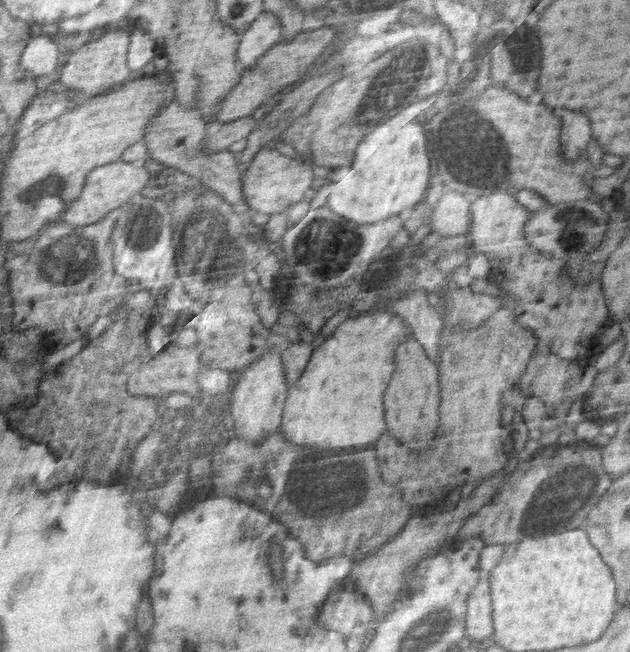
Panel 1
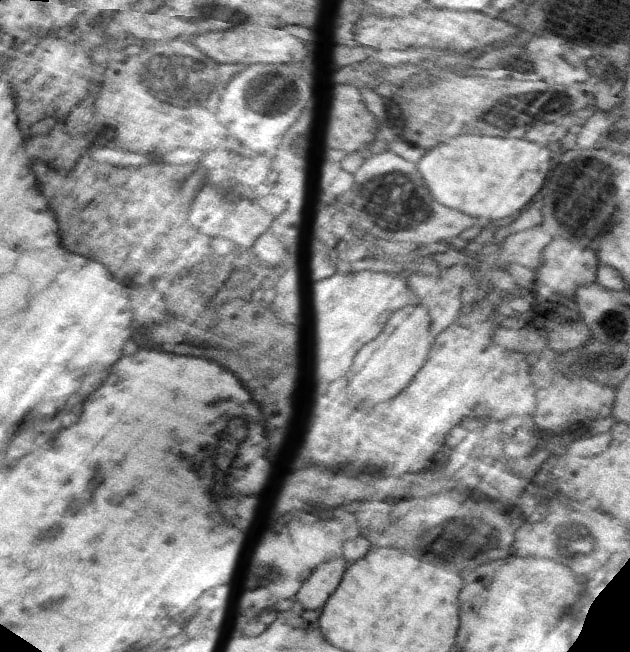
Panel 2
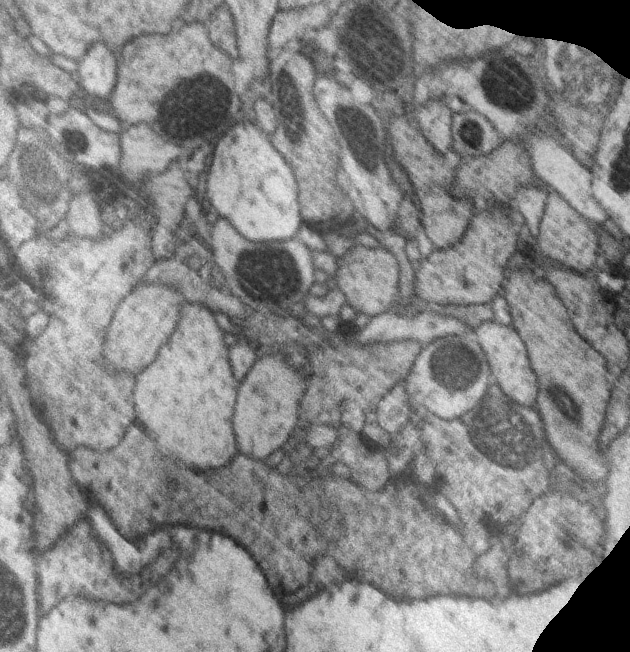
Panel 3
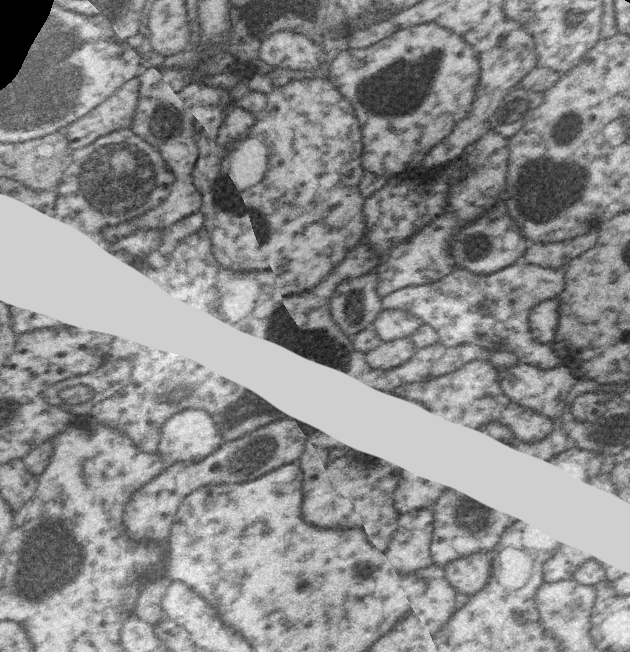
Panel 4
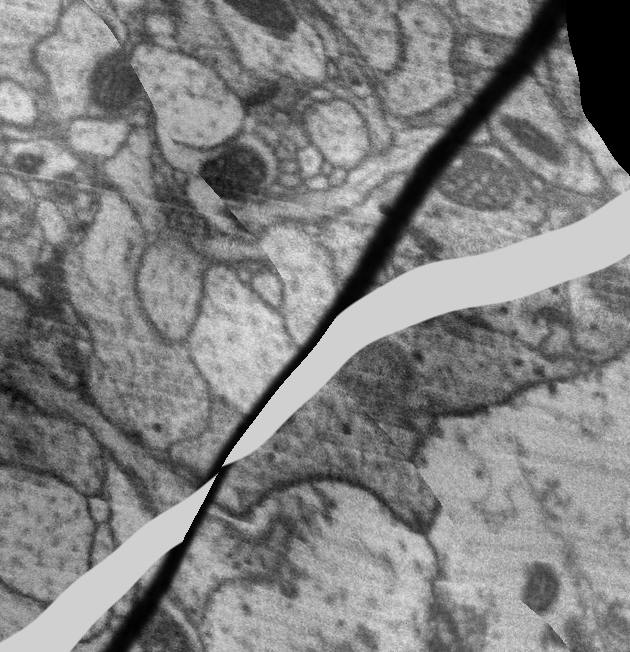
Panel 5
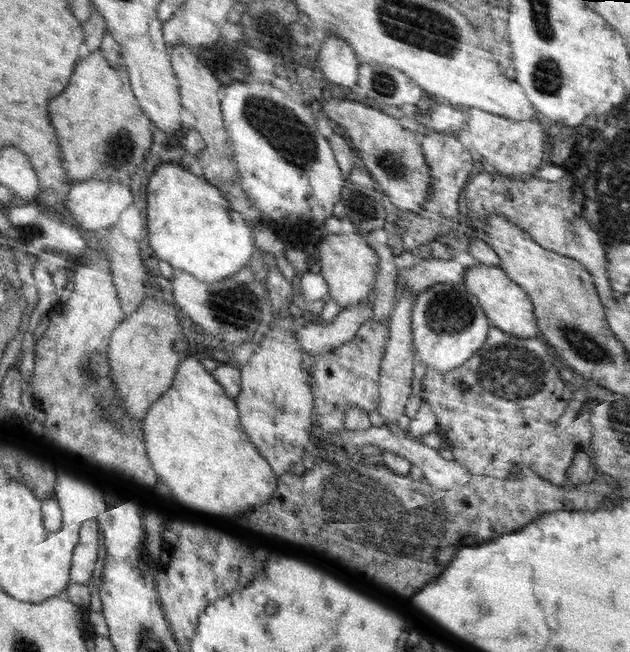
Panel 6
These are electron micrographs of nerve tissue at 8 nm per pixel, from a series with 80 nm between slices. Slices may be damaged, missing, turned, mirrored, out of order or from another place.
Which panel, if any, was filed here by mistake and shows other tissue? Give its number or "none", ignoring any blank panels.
4

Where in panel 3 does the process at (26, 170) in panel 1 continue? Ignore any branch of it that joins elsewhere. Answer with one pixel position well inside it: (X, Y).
(575, 393)

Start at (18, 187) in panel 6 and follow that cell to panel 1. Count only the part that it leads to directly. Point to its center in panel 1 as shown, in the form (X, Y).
(574, 134)

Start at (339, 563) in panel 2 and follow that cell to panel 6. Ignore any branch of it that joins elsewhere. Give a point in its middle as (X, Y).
(88, 550)

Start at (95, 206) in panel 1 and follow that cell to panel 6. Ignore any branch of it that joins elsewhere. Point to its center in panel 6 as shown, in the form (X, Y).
(508, 307)

